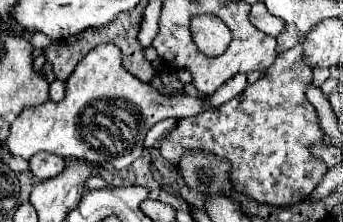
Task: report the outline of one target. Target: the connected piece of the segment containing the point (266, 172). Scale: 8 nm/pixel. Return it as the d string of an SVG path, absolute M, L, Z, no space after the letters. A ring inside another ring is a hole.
M305 34L299 38L299 44L277 56L273 66L267 70L267 76L247 86L233 100L197 116L181 118L161 144L163 158L177 164L187 148L207 150L233 164L231 180L235 188L251 194L257 202L293 206L305 200L327 174L327 166L309 150L309 144L323 142L323 132L315 108L305 98L313 72L303 62L303 40ZM243 168L249 170L247 178L241 172Z

